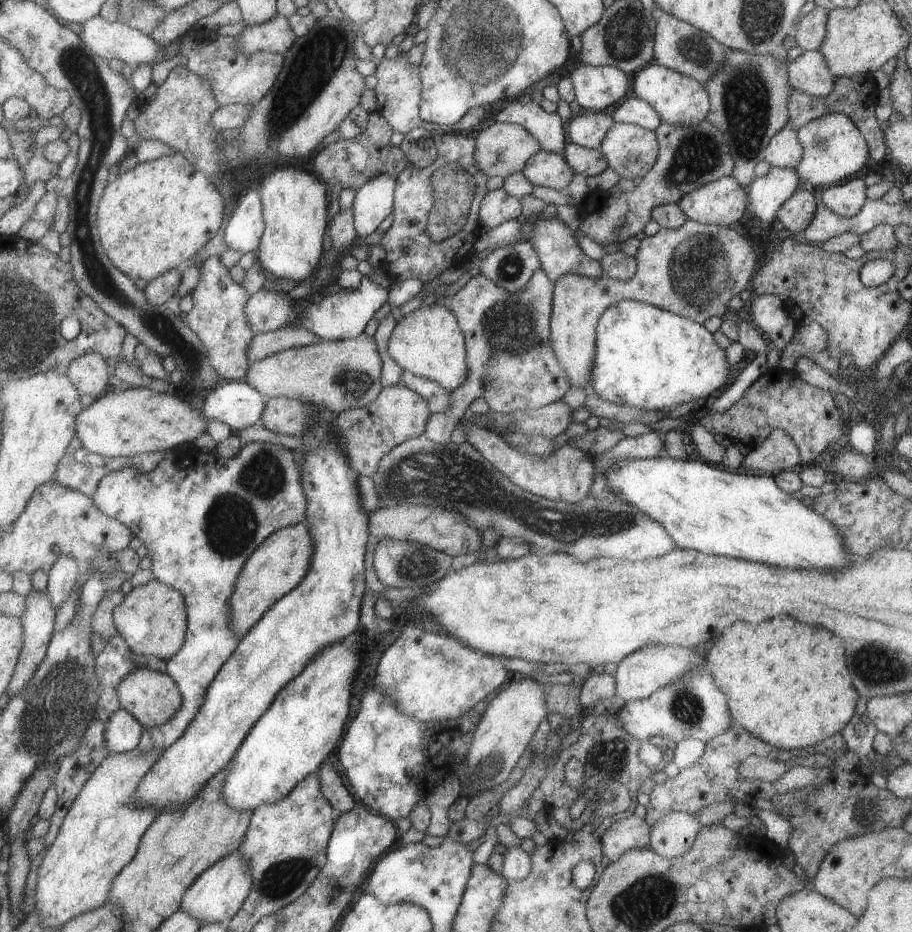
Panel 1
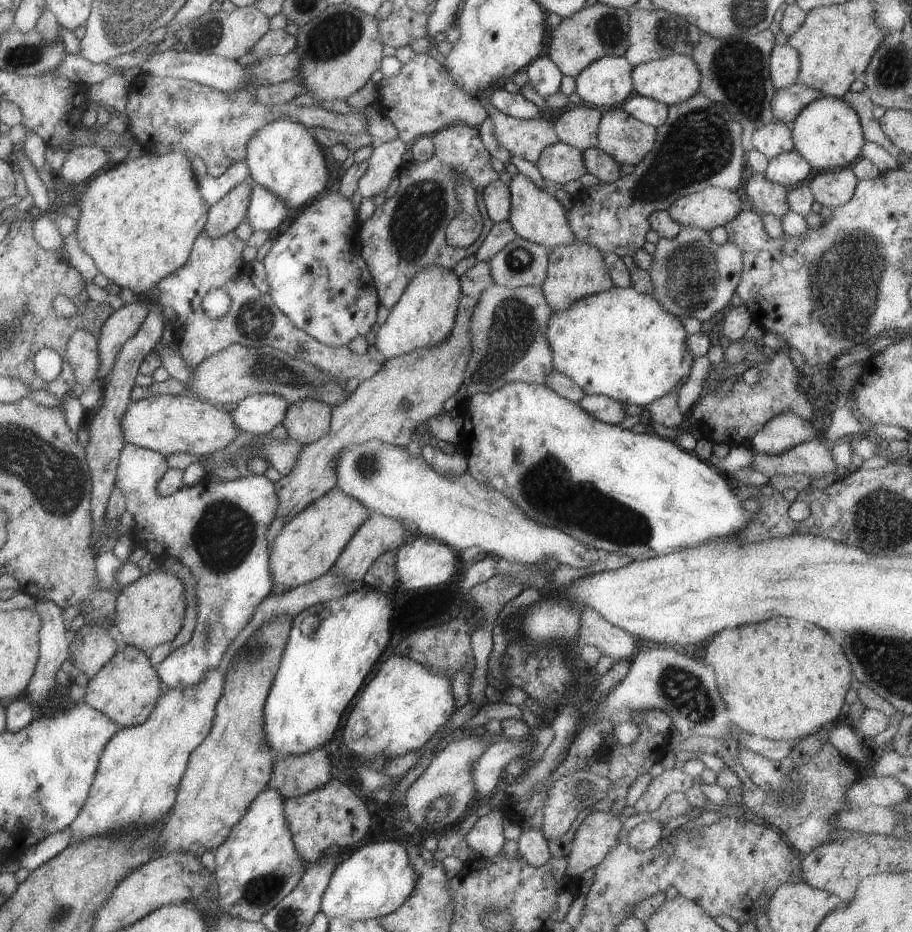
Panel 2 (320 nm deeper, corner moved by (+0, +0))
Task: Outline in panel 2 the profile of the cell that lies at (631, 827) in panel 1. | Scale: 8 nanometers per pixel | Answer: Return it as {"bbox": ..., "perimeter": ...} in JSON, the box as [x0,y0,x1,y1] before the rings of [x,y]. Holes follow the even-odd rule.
{"bbox":[566,812,622,877],"perimeter":[[[591,812],[575,830],[571,848],[566,856],[567,872],[579,877],[590,868],[599,865],[609,850],[618,845],[622,817],[605,812]]]}

